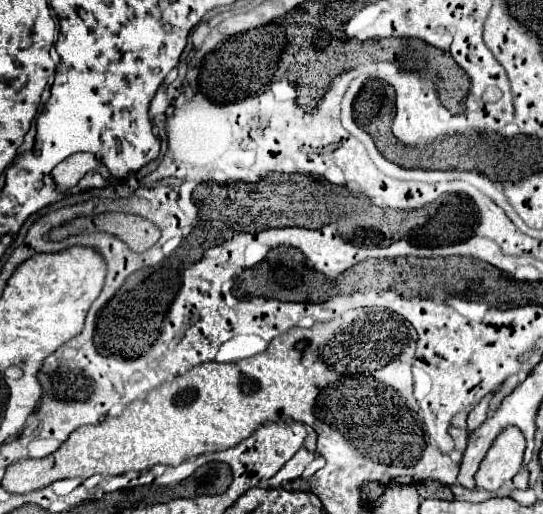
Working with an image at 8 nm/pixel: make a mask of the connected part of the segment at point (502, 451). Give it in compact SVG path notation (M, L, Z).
M508 426L494 440L476 474L476 486L496 492L506 480L522 470L526 440L516 426Z

